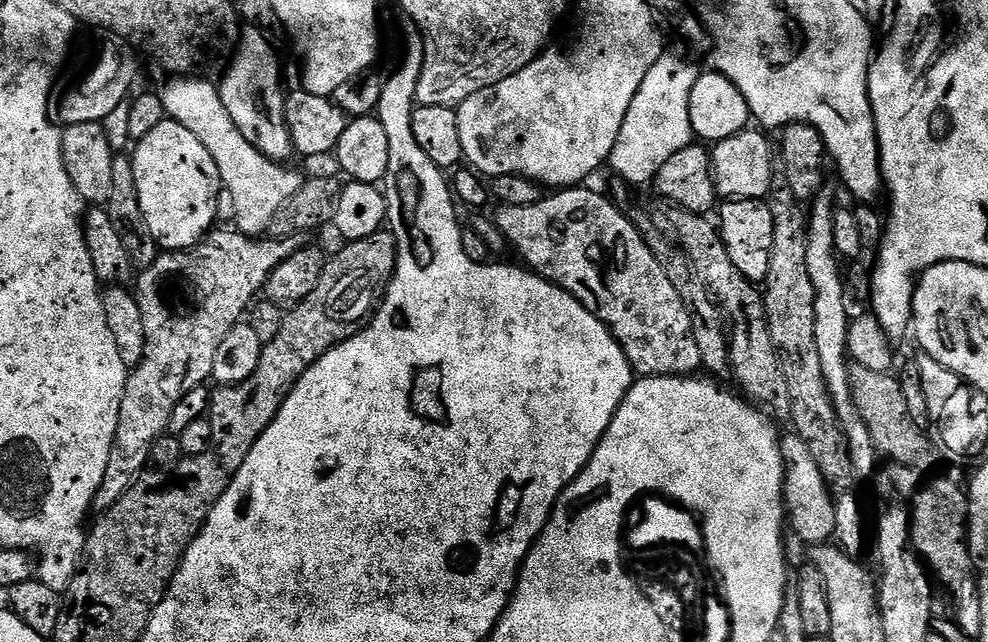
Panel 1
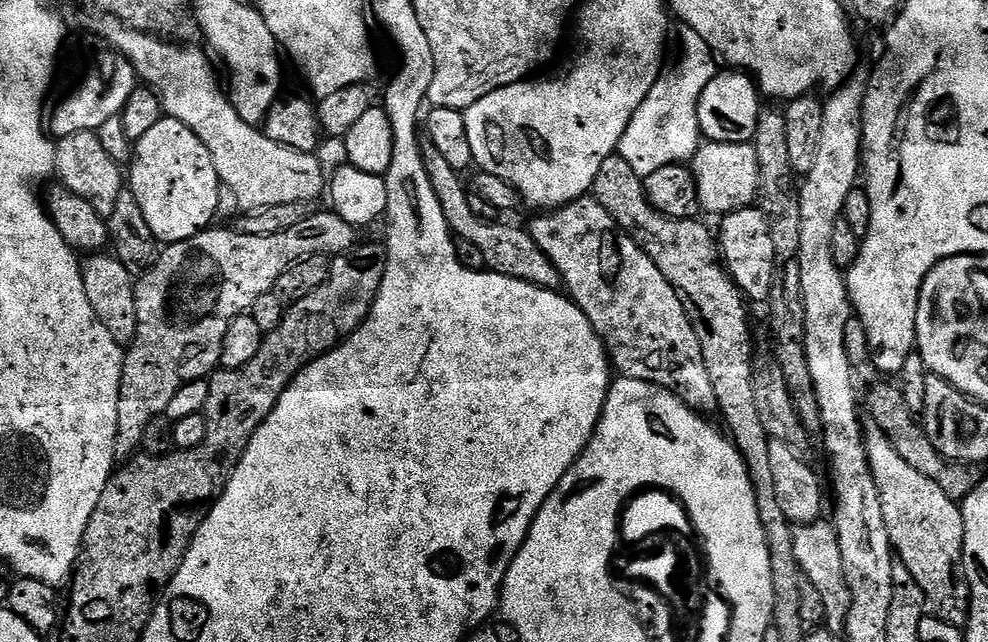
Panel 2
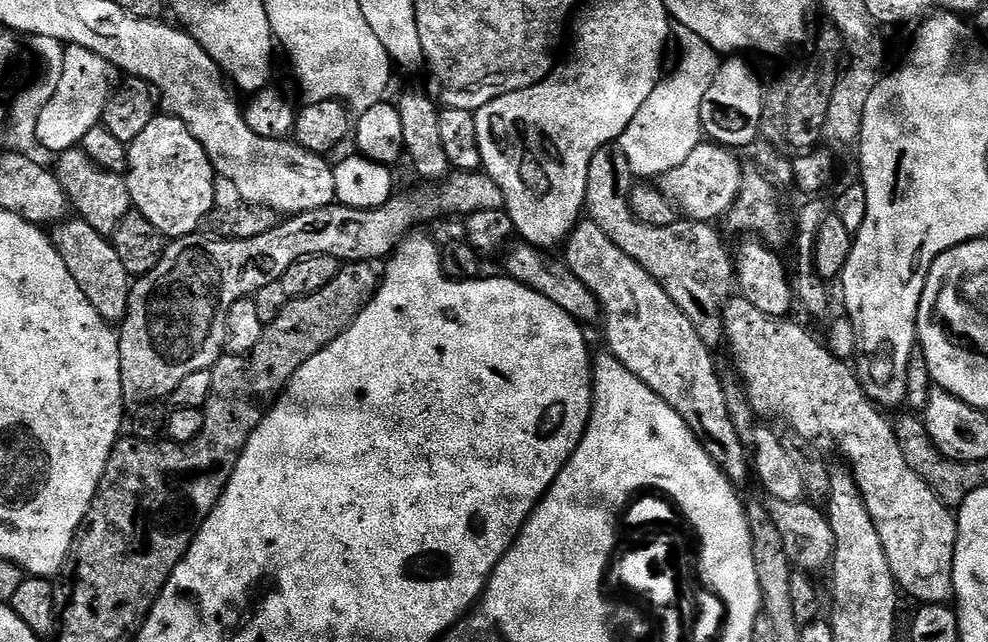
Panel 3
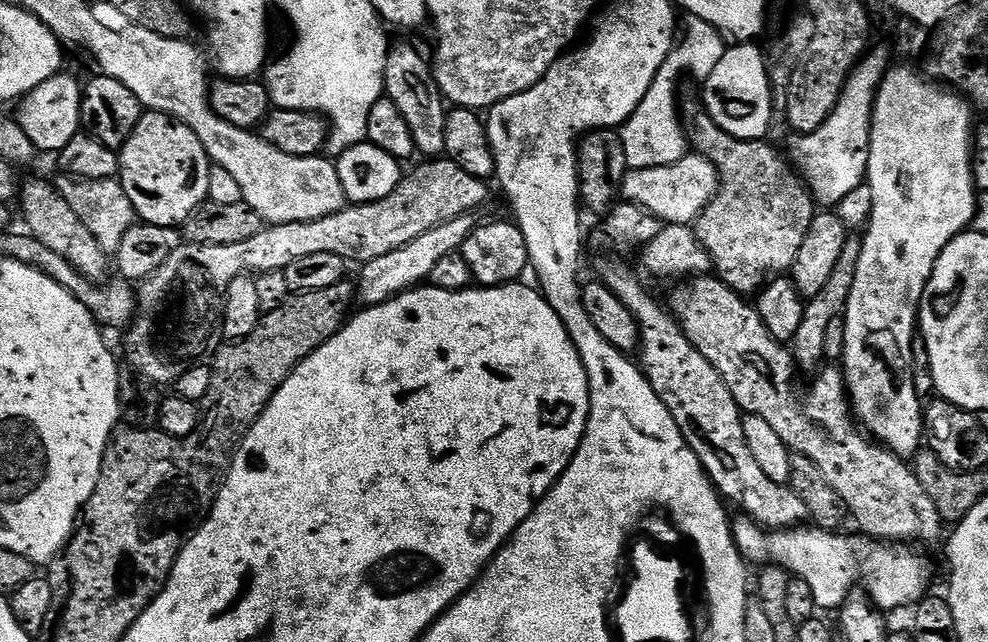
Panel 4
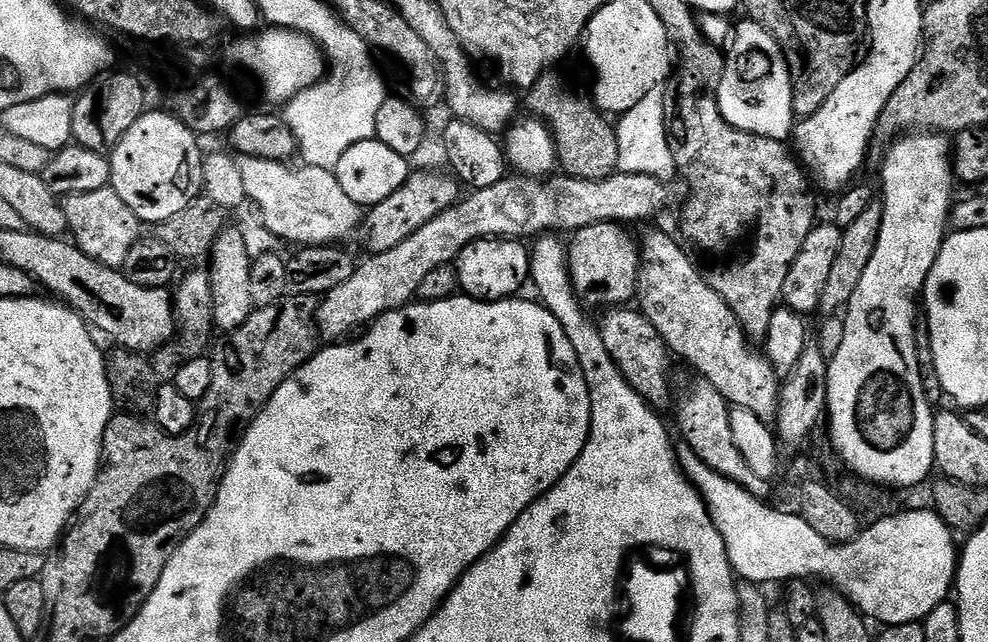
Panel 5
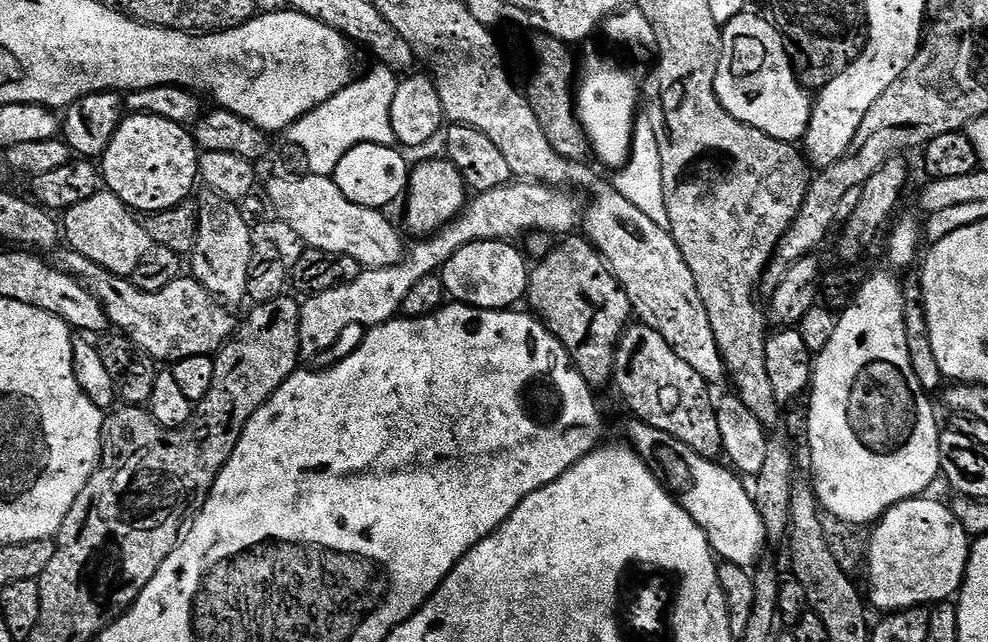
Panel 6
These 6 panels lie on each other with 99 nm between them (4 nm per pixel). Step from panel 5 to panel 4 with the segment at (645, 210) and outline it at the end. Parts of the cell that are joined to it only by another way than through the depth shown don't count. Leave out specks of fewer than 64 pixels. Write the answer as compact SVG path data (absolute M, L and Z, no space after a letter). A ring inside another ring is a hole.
M689 154L670 166L634 168L624 176L622 196L629 204L637 204L665 224L695 225L700 215L710 206L720 189L718 170L699 154ZM475 215L454 218L450 222L442 222L442 226L434 226L434 230L426 230L422 238L414 238L414 242L406 242L398 250L390 254L382 254L382 258L374 258L369 264L359 269L360 284L355 285L359 303L364 306L385 304L387 300L393 300L401 292L409 291L423 285L428 279L430 270L438 258L446 258L450 254L460 251L460 247L466 242L466 238L476 229L478 223Z

